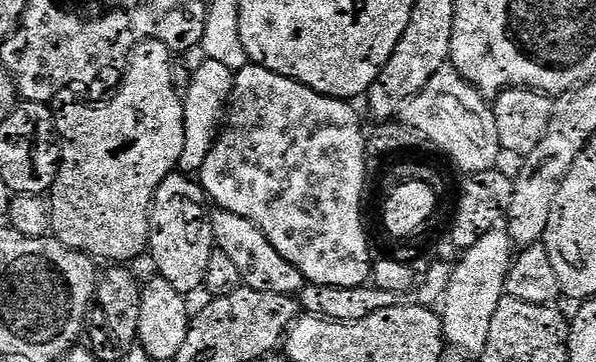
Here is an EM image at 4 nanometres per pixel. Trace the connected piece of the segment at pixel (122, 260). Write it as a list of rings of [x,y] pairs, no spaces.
[[[146,38],[129,55],[127,65],[124,67],[124,69],[126,68],[125,79],[122,80],[121,87],[117,90],[117,95],[110,102],[105,102],[102,106],[88,106],[87,103],[80,102],[77,99],[76,93],[78,91],[73,88],[59,92],[57,97],[53,99],[51,109],[53,118],[57,122],[57,135],[61,138],[61,167],[57,173],[57,179],[53,181],[53,189],[48,195],[49,206],[51,207],[51,220],[53,221],[51,234],[52,237],[62,242],[69,249],[79,250],[81,253],[88,254],[97,260],[106,258],[106,263],[109,264],[133,264],[133,261],[141,253],[144,255],[148,251],[155,192],[159,188],[159,184],[163,180],[167,180],[167,176],[178,169],[184,146],[184,104],[182,95],[177,92],[176,84],[172,80],[174,61],[174,51],[169,50],[167,44],[163,44],[154,38]]]

